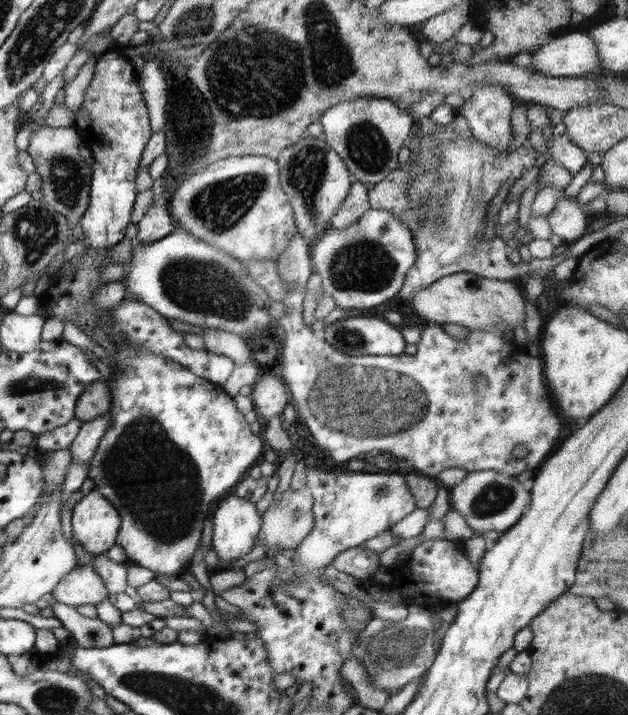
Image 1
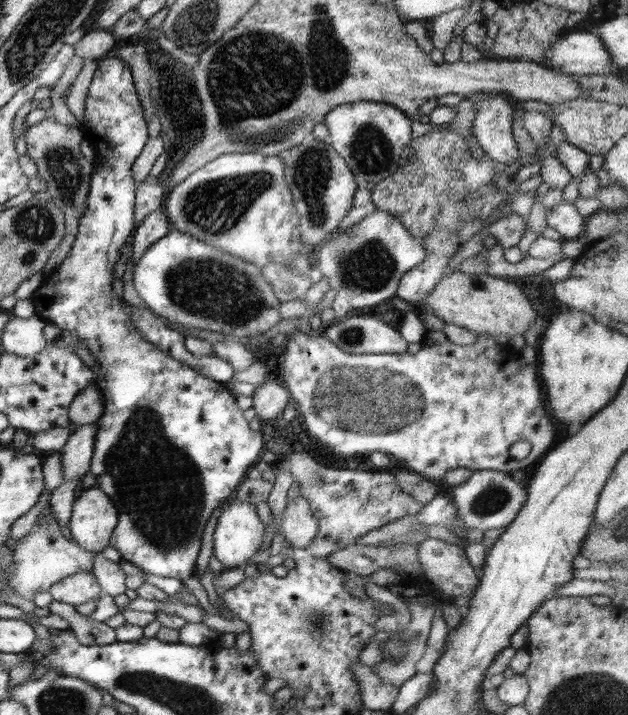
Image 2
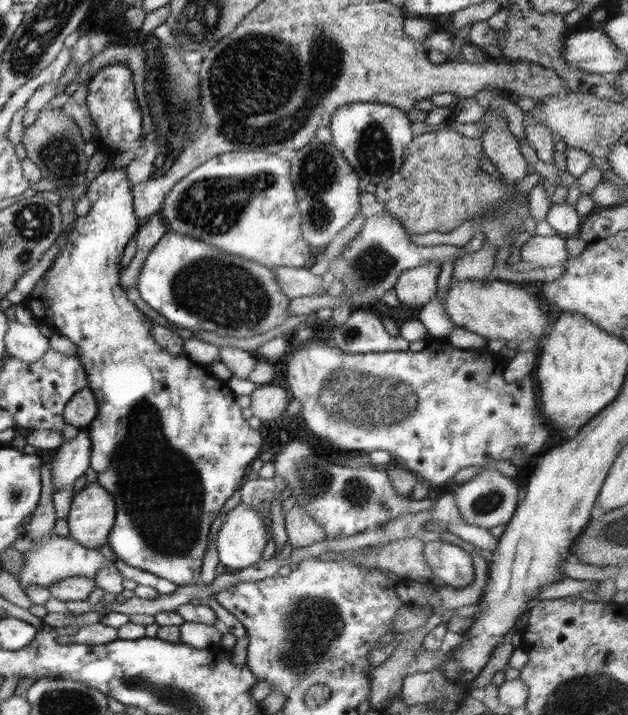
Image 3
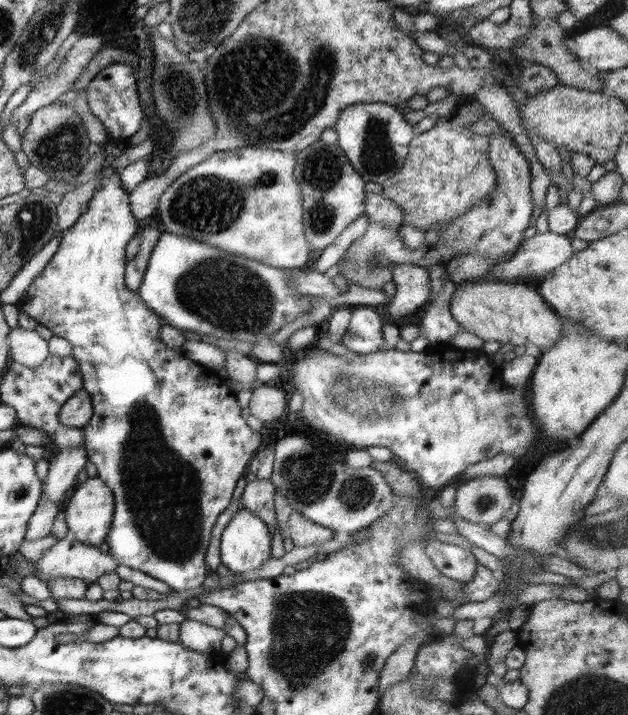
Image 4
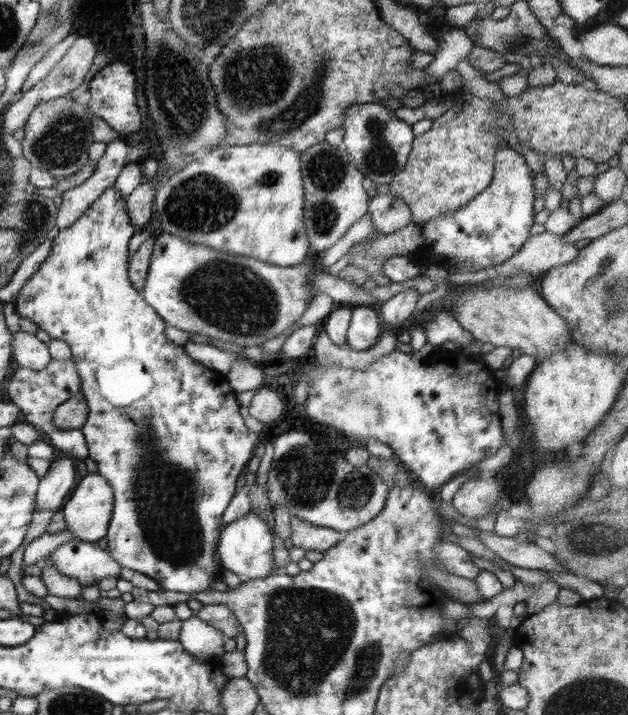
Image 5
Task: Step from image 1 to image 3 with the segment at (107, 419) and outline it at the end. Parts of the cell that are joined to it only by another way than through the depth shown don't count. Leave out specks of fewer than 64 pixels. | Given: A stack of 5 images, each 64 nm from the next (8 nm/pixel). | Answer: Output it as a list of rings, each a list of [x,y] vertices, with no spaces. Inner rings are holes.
[[[82,427],[76,438],[70,442],[63,442],[58,447],[56,456],[49,464],[54,492],[69,485],[74,486],[76,479],[90,468],[90,445],[87,427]]]

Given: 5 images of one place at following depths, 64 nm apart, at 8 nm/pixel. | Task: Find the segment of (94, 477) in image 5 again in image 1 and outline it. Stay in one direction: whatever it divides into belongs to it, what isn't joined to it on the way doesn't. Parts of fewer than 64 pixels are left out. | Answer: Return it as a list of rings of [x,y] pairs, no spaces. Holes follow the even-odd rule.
[[[93,488],[71,510],[74,542],[87,558],[107,554],[116,545],[122,524],[119,511]]]

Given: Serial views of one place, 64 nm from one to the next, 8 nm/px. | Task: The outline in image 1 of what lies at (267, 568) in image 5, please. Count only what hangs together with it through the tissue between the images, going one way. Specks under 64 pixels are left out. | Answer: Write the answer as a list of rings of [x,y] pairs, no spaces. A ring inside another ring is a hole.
[[[233,493],[220,499],[211,512],[213,523],[212,549],[225,567],[250,553],[255,547],[262,527],[262,518],[254,503],[246,501]]]

